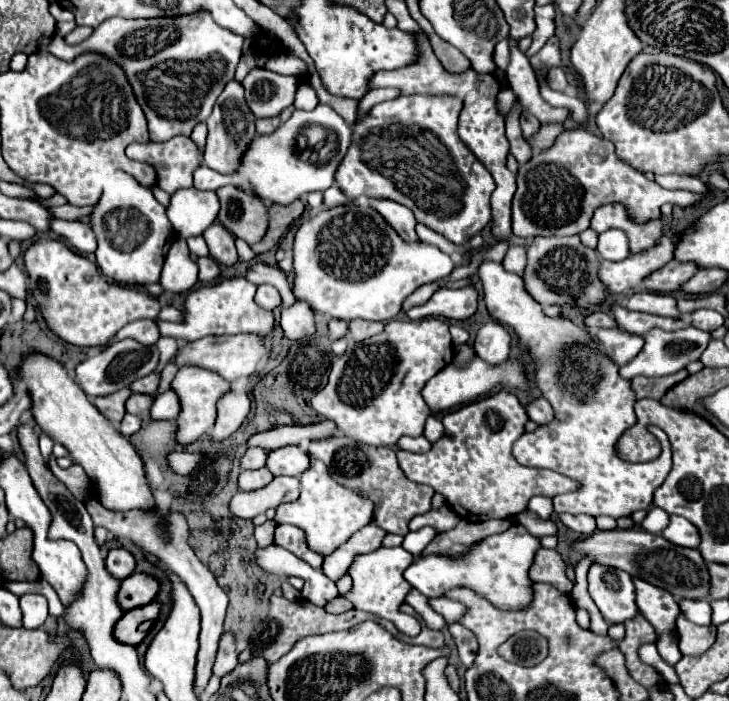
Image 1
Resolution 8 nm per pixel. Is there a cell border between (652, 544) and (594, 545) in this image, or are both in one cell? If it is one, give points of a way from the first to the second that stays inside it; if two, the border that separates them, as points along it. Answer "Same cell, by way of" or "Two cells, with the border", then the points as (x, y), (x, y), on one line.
Same cell, by way of (651, 546)

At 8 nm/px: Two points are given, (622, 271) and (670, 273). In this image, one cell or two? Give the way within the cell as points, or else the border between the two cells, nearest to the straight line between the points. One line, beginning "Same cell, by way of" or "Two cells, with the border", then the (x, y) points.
Two cells, with the border (641, 288), (642, 281), (651, 272), (659, 270), (659, 268), (665, 266), (673, 258)

